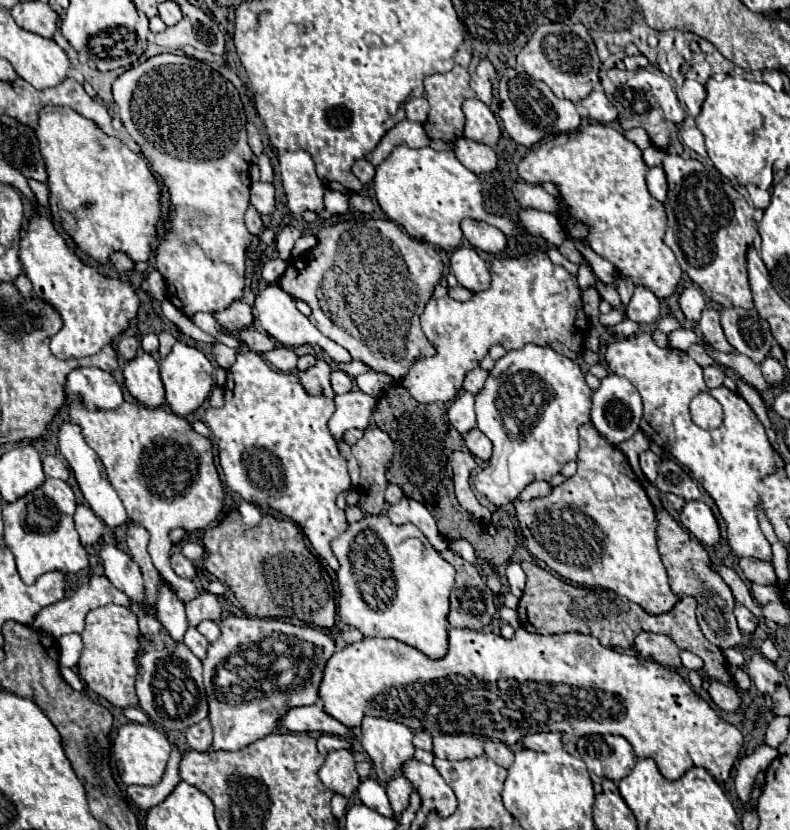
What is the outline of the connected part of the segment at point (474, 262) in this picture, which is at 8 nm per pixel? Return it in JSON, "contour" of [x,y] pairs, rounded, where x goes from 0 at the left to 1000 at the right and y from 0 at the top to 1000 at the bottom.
{"contour":[[[577,299],[570,311],[570,323],[580,335],[580,342],[595,352],[608,352],[620,345],[620,325],[600,299]]]}

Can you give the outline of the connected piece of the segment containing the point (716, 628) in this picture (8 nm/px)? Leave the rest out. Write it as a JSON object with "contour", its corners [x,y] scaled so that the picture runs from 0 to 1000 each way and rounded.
{"contour":[[[815,578],[814,586],[820,586],[820,598],[830,612],[830,624],[833,624],[833,663],[838,670],[838,677],[846,687],[846,698],[851,713],[863,722],[868,718],[878,718],[884,723],[884,749],[891,761],[891,766],[909,778],[911,783],[934,778],[939,771],[939,764],[934,759],[932,745],[929,745],[929,718],[922,708],[922,704],[899,687],[896,667],[889,660],[886,653],[881,653],[863,634],[856,631],[856,627],[838,612],[835,607],[835,593],[828,588],[829,584]]]}

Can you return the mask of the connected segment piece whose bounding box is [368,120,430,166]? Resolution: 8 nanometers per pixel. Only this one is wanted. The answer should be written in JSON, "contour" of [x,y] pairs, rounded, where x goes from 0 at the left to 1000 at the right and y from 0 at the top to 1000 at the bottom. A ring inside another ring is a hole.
{"contour":[[[509,145],[484,164],[484,169],[473,178],[473,183],[466,188],[466,193],[473,200],[478,200],[484,193],[489,193],[494,188],[496,178],[506,176],[506,173],[511,173],[516,178],[534,178],[534,176],[544,173],[544,166],[542,166],[542,161],[532,147]]]}

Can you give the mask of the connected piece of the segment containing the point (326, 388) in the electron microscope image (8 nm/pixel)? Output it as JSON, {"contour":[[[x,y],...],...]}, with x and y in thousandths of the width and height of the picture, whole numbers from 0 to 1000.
{"contour":[[[403,431],[400,441],[390,443],[387,448],[380,448],[380,460],[385,463],[385,467],[390,467],[390,472],[395,475],[410,475],[413,480],[423,480],[420,465],[418,465],[418,436]]]}

